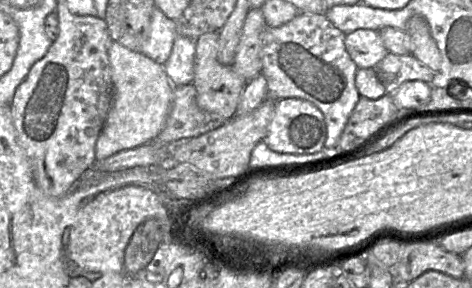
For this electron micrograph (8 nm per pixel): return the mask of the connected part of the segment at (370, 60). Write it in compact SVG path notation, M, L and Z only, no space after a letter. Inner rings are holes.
M371 29L346 34L345 47L359 69L374 68L388 54L379 31Z

